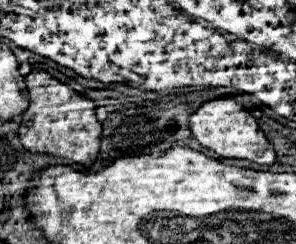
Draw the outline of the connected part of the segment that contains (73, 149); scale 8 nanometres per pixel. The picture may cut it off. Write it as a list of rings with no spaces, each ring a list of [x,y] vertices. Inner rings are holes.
[[[31,72],[27,78],[27,90],[31,96],[31,106],[23,114],[21,122],[21,144],[35,154],[51,154],[67,160],[75,160],[83,166],[91,166],[99,158],[101,146],[101,124],[95,116],[95,104],[89,98],[79,96],[67,84],[53,80],[45,72]]]

